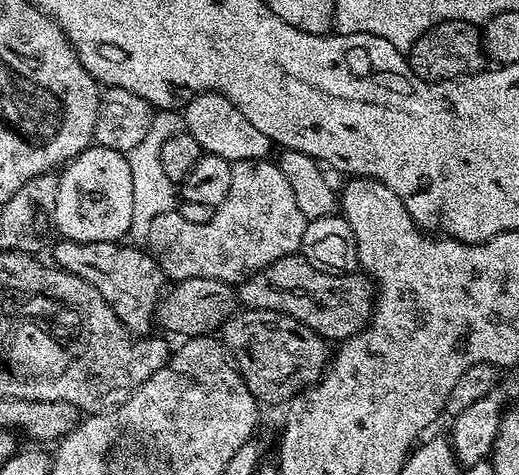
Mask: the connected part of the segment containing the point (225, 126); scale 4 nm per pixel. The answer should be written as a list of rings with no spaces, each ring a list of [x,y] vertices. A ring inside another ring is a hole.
[[[202,92],[187,103],[185,128],[193,134],[193,138],[197,138],[197,146],[201,146],[208,156],[234,162],[266,160],[272,155],[271,139],[261,134],[261,130],[257,130],[257,126],[253,126],[253,122],[249,122],[249,118],[245,118],[245,114],[241,114],[241,110],[237,110],[237,106],[233,106],[233,102],[229,102],[229,98],[225,98],[220,92]]]

